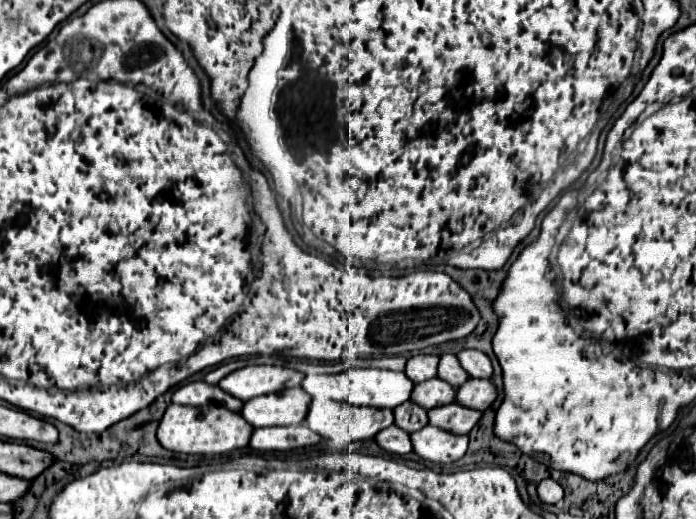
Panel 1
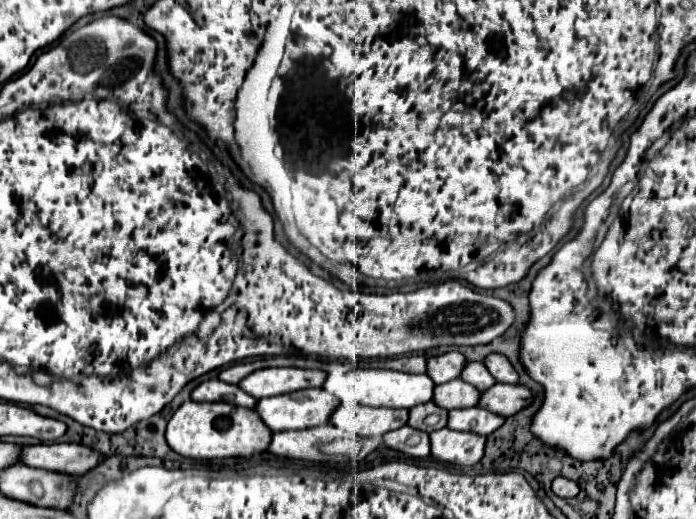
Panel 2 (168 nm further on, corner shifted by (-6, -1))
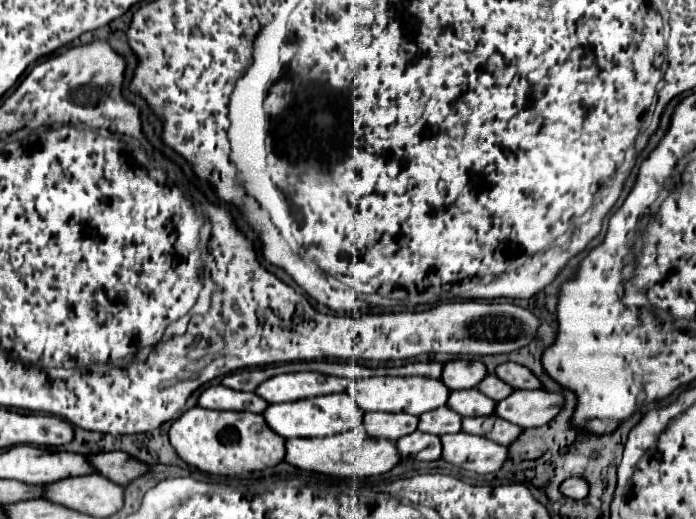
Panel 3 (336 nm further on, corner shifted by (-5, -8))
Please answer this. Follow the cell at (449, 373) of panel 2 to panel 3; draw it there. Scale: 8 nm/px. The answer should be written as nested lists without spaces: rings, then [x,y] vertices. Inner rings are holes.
[[[450,360],[444,364],[440,380],[450,390],[474,388],[486,376],[486,366],[480,360]]]

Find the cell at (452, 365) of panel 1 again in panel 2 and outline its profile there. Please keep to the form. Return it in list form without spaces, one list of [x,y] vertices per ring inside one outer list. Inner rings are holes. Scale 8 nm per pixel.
[[[473,361],[469,365],[465,365],[465,373],[461,373],[461,379],[471,383],[473,387],[477,387],[481,393],[497,383],[483,363],[473,363]]]

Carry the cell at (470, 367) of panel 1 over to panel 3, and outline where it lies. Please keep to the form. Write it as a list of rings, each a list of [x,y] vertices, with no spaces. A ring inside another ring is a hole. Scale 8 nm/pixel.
[[[514,362],[498,364],[494,374],[500,376],[500,380],[504,380],[506,384],[512,384],[512,388],[532,388],[532,390],[540,388],[538,378],[526,366],[520,366]]]

